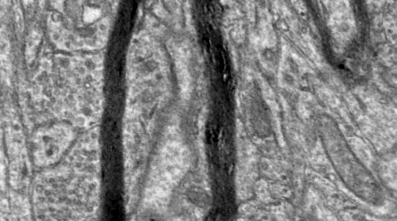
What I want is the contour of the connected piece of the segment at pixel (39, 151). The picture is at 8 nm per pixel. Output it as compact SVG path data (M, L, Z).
M64 121L37 126L28 136L30 153L36 170L59 163L79 133L70 123Z

